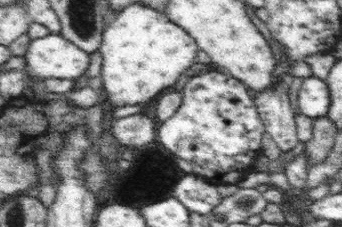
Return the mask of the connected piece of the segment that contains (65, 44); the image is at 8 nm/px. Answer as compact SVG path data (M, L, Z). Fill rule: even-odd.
M48 32L43 38L31 39L24 55L26 78L70 78L85 74L89 66L89 54L77 48L60 34Z

